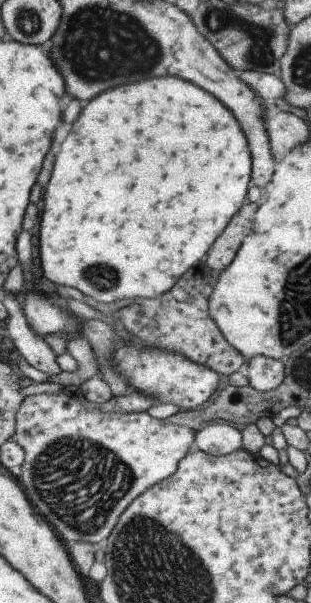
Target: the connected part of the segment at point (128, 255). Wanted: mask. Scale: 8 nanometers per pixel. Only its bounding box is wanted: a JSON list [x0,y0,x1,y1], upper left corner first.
[39,76,250,302]

